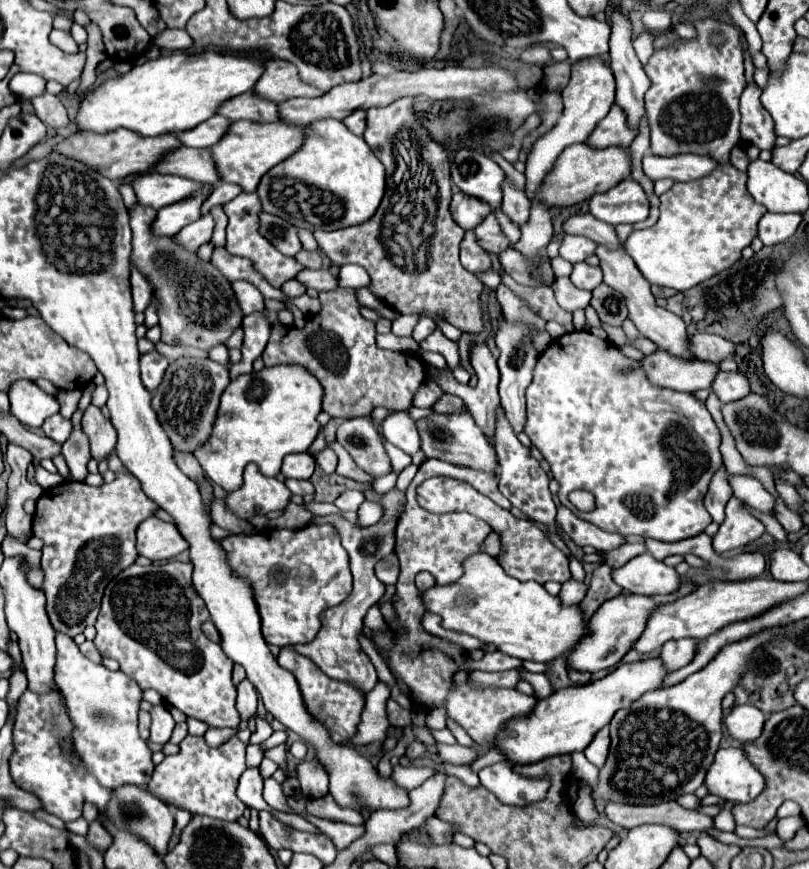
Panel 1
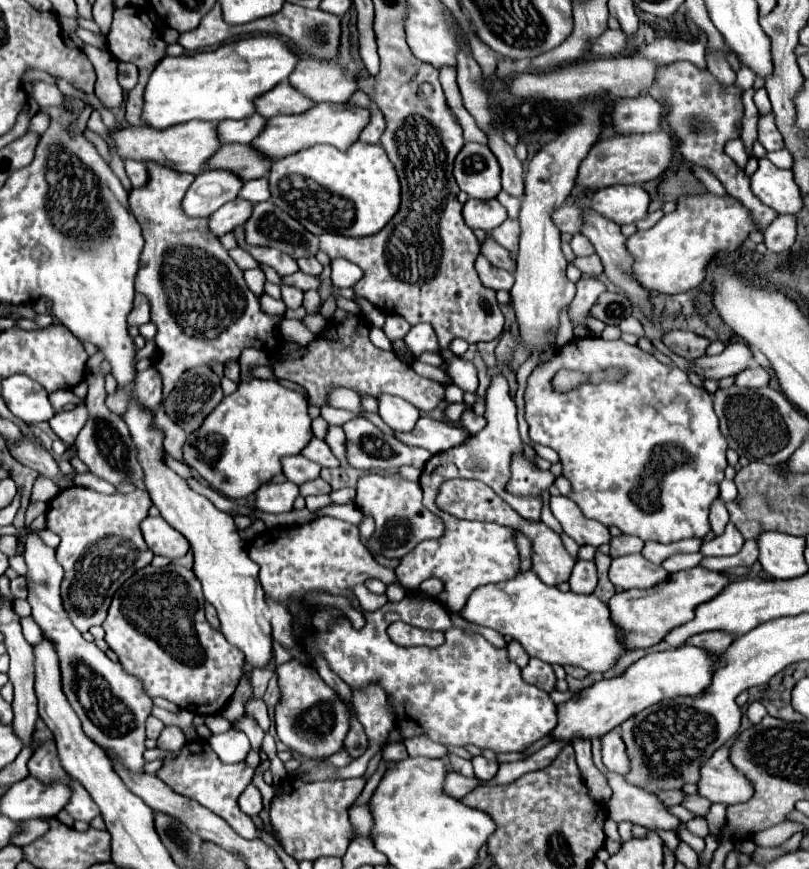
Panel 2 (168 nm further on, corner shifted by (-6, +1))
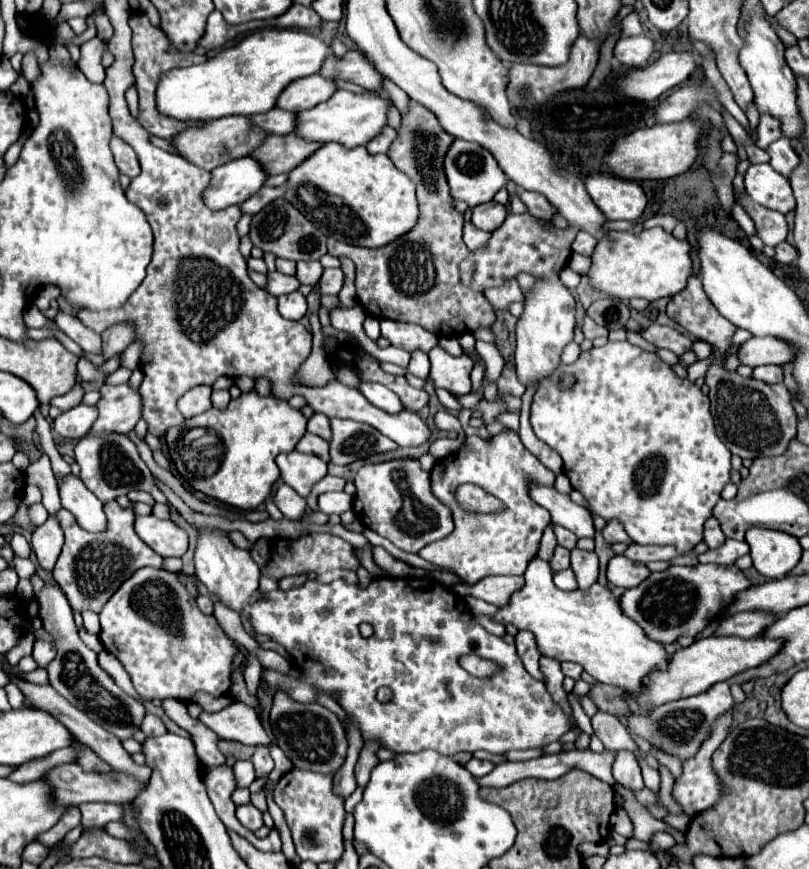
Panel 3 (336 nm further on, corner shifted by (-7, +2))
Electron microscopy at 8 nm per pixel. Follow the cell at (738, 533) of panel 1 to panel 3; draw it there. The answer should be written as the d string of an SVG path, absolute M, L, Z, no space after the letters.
M727 538L719 548L715 548L715 550L707 550L707 552L699 554L699 562L701 562L701 564L713 562L713 564L729 566L729 564L733 564L739 556L743 556L743 554L747 554L747 552L749 552L747 542L739 542L739 540Z

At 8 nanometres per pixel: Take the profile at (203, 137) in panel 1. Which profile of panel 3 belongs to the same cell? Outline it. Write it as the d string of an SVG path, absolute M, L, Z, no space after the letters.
M273 108L265 114L249 116L249 122L259 126L261 130L265 130L267 134L289 134L289 132L293 132L293 126L295 126L295 114Z

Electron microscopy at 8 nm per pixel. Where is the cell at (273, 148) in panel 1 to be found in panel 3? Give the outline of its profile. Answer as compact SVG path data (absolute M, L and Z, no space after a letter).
M337 90L327 102L299 112L293 134L299 134L299 138L309 142L339 142L349 150L365 146L387 124L387 104L389 96L383 90L377 90L373 94L353 94L347 90Z

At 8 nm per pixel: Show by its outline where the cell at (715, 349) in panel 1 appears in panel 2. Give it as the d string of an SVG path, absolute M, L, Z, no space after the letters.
M668 331L662 335L662 343L676 355L682 355L686 359L696 359L702 357L706 347L710 345L708 339L698 337L696 333L690 331Z

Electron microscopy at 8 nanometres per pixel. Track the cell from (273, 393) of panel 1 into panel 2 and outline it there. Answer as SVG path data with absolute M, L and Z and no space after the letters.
M252 379L224 397L202 427L186 437L186 447L182 447L184 461L224 497L244 499L280 473L280 457L300 453L306 447L314 437L310 421L304 395L276 381Z

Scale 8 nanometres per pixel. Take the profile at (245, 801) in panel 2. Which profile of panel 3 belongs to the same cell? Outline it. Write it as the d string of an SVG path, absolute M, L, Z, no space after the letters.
M249 802L249 804L241 804L237 806L237 818L243 826L247 826L249 830L259 830L263 826L263 818L261 818L261 812Z

